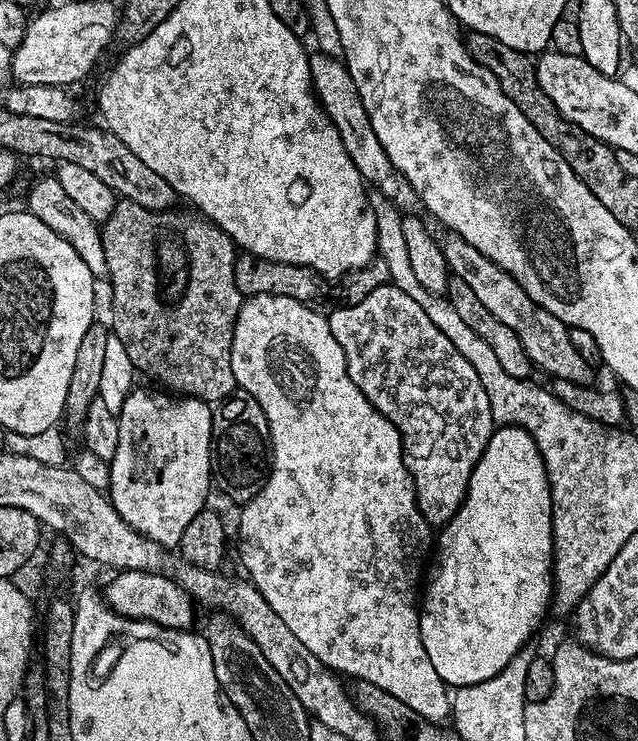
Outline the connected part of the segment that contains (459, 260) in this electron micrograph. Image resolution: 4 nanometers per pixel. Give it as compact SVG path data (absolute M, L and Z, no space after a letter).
M448 234L445 237L442 240L442 247L449 273L462 278L462 282L466 282L470 290L474 290L478 302L482 302L482 306L486 306L486 310L490 310L490 314L494 314L498 322L510 326L510 330L518 334L518 342L526 346L526 354L539 371L541 368L542 371L549 372L549 377L566 382L593 383L593 365L586 358L582 358L578 350L574 350L574 342L570 342L568 325L554 318L550 310L538 306L538 302L534 302L534 298L530 298L530 294L526 294L526 290L518 286L514 277L506 274L506 270L499 268L494 262L490 262L486 254L474 250L474 246L470 246L460 236Z

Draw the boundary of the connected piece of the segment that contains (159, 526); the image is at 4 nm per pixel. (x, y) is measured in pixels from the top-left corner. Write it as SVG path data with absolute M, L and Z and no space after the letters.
M133 390L129 392L128 397L122 402L122 406L118 409L118 450L114 454L114 458L110 461L110 486L106 489L106 495L111 500L114 510L118 510L118 514L129 526L138 534L142 534L147 540L153 540L155 544L161 544L162 547L169 550L175 549L180 543L182 534L186 534L186 526L190 526L190 522L194 522L194 518L199 512L205 511L208 500L208 487L212 484L212 451L214 445L212 442L212 425L214 423L214 412L205 401L195 400L192 396L181 396L179 394L169 394L164 390L156 390L160 392L139 392Z

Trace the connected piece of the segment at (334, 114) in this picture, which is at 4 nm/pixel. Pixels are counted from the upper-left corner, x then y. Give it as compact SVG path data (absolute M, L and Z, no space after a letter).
M323 54L313 55L310 59L310 74L312 75L312 91L316 93L317 100L324 107L324 112L336 123L338 134L346 146L346 154L354 162L358 174L375 191L386 194L397 208L412 210L417 207L416 192L406 182L406 178L386 158L386 150L382 150L382 142L378 142L378 134L370 126L370 118L366 114L366 106L362 106L362 98L358 98L358 90L350 78L348 68L343 59Z

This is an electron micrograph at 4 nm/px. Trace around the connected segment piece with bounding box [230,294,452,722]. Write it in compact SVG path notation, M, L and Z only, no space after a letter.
M258 294L257 296L249 296L245 299L244 305L240 307L240 313L236 319L236 325L234 326L234 342L232 343L232 353L230 354L234 378L236 379L239 391L249 392L258 402L258 406L262 406L262 414L266 414L266 422L270 426L270 438L272 439L270 445L272 464L276 467L273 472L269 471L267 473L268 481L266 482L266 486L262 486L262 490L258 490L256 497L253 500L247 501L247 503L241 507L244 509L240 512L240 560L244 563L245 570L248 571L245 572L247 579L251 580L252 585L260 591L262 598L266 598L266 602L270 602L270 610L274 610L274 614L278 614L278 618L282 618L282 622L286 622L286 626L292 631L294 638L298 638L298 642L302 642L302 646L306 646L306 650L310 650L310 654L314 654L324 665L337 674L343 674L345 677L355 678L357 680L365 680L366 682L374 682L374 686L382 686L382 690L386 690L386 694L394 694L394 698L406 702L406 706L410 706L410 710L422 714L422 718L425 722L444 722L452 715L450 688L449 685L445 683L445 680L438 678L438 670L434 670L434 665L431 664L430 657L426 655L426 650L422 646L420 609L418 607L418 589L422 584L422 576L420 580L420 567L424 564L424 555L426 555L427 552L429 555L430 545L434 540L434 532L427 518L420 513L420 507L416 501L416 487L412 481L412 475L408 472L408 467L404 465L404 443L400 440L400 431L369 402L362 394L362 390L358 390L358 386L354 386L354 382L348 373L346 354L342 352L342 346L338 346L338 338L334 338L334 334L330 330L327 315L321 314L321 316L319 316L314 309L315 307L298 302L294 298Z

